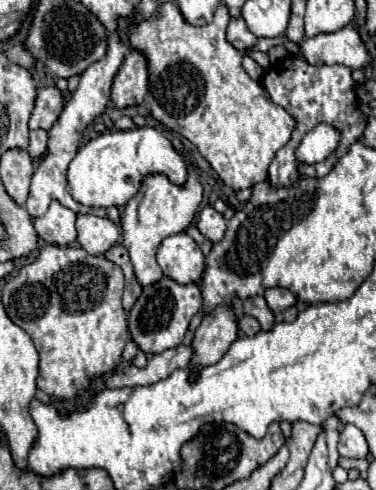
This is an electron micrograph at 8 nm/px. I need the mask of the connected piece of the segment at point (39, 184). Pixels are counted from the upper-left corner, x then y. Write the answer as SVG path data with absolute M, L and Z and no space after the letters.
M111 32L111 34L109 34L107 56L105 56L103 60L91 64L91 66L83 72L77 92L75 92L75 94L71 96L71 100L65 104L61 116L55 120L53 128L49 130L47 154L41 158L37 170L33 172L31 190L29 190L29 196L27 196L25 204L25 208L32 218L35 219L45 214L47 208L49 208L49 204L51 204L53 200L57 200L57 202L61 202L63 206L71 208L71 210L77 212L77 214L97 214L97 216L107 216L107 218L111 218L113 222L119 222L119 212L117 212L117 210L109 210L109 208L85 208L85 206L77 204L77 202L69 196L69 192L67 192L67 166L69 166L69 162L73 160L73 156L75 156L77 150L79 150L81 136L83 136L85 128L87 128L97 116L101 116L103 110L107 108L113 78L115 78L119 66L123 64L127 52L129 52L127 42L121 40L117 32Z

